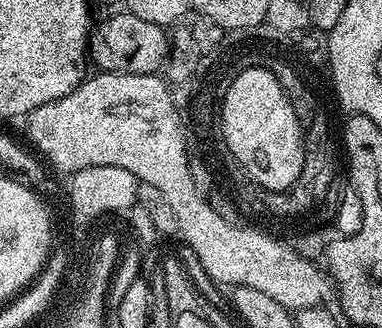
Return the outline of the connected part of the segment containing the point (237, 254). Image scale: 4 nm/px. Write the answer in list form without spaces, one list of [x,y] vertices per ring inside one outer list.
[[[99,71],[94,75],[69,91],[69,95],[26,114],[27,137],[36,145],[31,144],[38,156],[51,169],[60,169],[63,175],[85,167],[125,167],[129,175],[157,187],[165,195],[177,217],[182,244],[197,253],[201,265],[216,283],[223,287],[254,287],[292,311],[314,309],[314,301],[327,296],[327,282],[311,265],[303,264],[266,237],[228,228],[195,196],[184,165],[179,125],[176,125],[181,113],[166,80],[154,73],[129,75]]]

